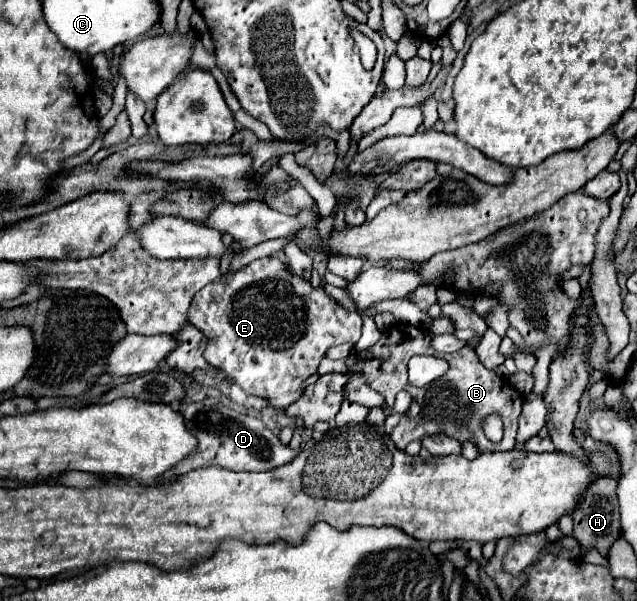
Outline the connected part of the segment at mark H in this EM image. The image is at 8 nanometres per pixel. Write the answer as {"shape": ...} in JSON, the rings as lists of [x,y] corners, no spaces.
{"shape":[[[598,479],[588,487],[584,493],[580,507],[572,513],[574,517],[574,537],[582,545],[584,551],[596,549],[600,555],[608,555],[614,541],[620,537],[620,513],[618,513],[618,499],[616,499],[618,479]]]}

